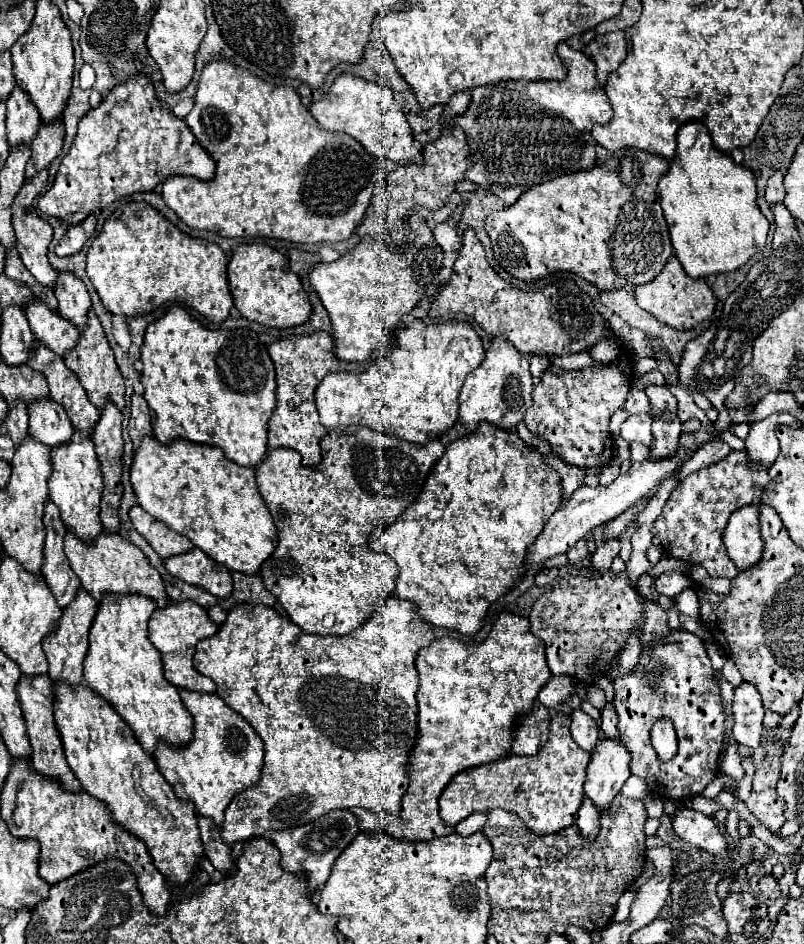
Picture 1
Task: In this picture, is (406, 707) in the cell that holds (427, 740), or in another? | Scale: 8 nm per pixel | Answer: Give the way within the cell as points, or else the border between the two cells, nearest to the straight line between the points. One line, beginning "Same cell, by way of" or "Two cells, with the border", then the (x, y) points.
Two cells, with the border (408, 775), (411, 752), (415, 744), (417, 744), (418, 736), (418, 702), (416, 695), (419, 679), (416, 669)

